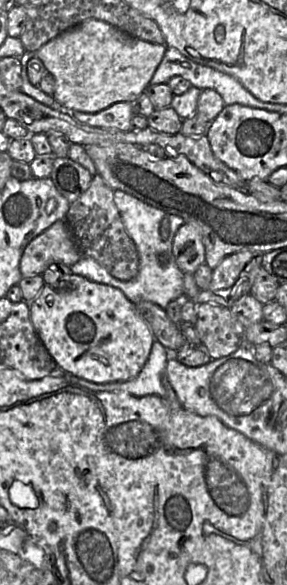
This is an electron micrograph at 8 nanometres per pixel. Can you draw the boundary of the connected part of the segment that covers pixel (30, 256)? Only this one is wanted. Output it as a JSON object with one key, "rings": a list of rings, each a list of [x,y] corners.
{"rings":[[[57,220],[31,240],[23,251],[19,269],[23,277],[41,275],[52,263],[72,266],[82,254],[65,222]]]}

